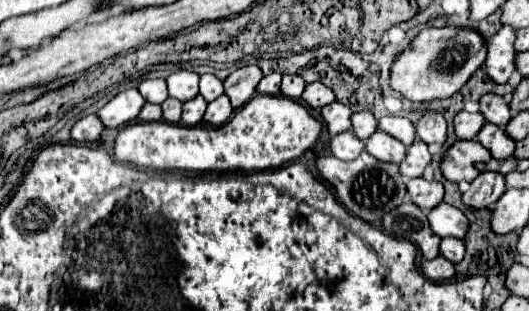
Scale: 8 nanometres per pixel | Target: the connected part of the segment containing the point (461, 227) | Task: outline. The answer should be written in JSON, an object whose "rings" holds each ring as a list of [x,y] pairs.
{"rings":[[[441,203],[429,211],[429,225],[439,237],[463,239],[469,231],[469,219],[449,203]]]}

